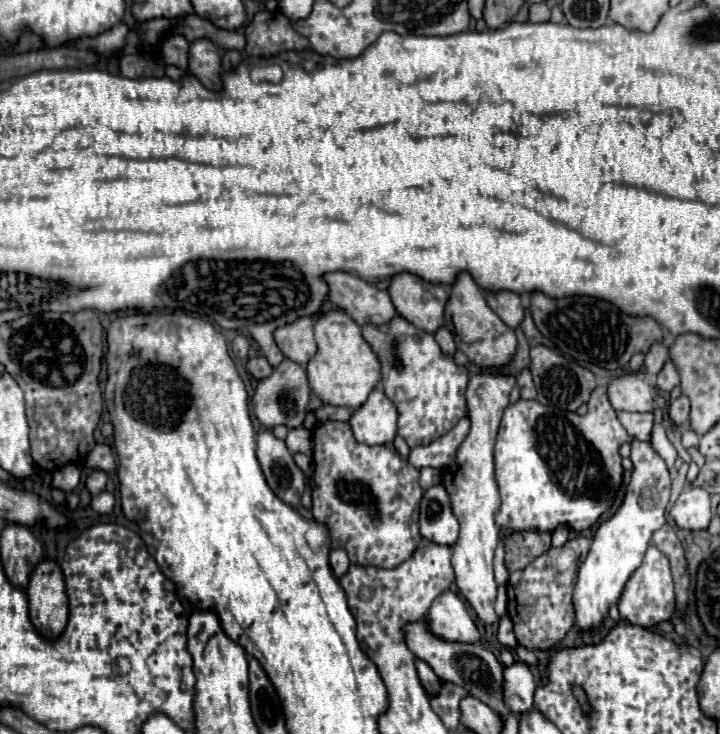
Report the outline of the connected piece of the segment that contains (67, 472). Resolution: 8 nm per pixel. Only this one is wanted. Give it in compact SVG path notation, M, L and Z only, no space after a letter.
M67 464L67 466L53 472L51 488L63 490L63 492L73 492L79 484L79 476L81 476L81 472L79 472L77 464Z

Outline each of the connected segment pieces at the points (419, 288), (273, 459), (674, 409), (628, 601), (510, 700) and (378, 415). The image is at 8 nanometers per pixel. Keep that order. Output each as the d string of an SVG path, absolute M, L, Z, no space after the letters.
M399 272L389 282L389 296L399 316L425 328L425 332L435 332L443 326L443 308L449 298L449 286L431 284L415 274Z
M265 430L257 436L257 460L275 496L297 508L301 504L301 494L307 488L307 480L295 466L285 442L277 440L271 430Z
M679 396L671 402L671 408L669 408L669 414L671 414L671 420L681 426L683 422L689 420L689 408L691 408L691 402L687 396Z
M655 546L647 548L643 564L627 580L617 606L619 606L619 614L623 620L643 626L643 628L653 628L661 620L669 620L673 616L675 592L673 592L673 578L671 578L671 570L669 570L669 560Z
M523 662L505 668L505 702L515 714L527 714L533 710L535 680L531 668Z
M377 386L367 402L353 410L351 430L363 444L389 444L397 434L397 410L393 402Z

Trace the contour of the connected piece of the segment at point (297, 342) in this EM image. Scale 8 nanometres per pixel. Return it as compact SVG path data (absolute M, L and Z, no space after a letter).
M301 316L291 324L279 326L273 332L273 338L279 346L279 350L293 362L305 366L311 356L317 352L315 340L313 340L313 318Z

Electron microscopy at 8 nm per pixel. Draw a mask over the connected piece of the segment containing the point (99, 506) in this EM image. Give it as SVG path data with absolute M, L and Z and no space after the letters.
M101 492L91 500L91 508L99 514L109 514L113 510L113 504L115 504L115 498L109 492Z

